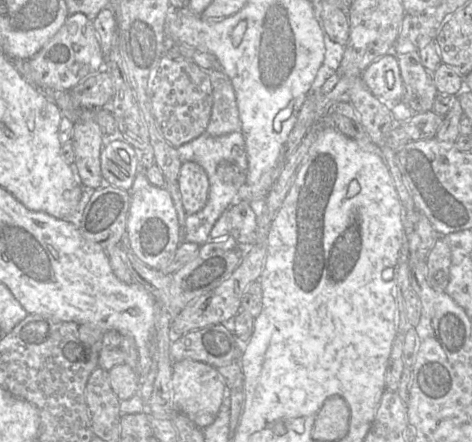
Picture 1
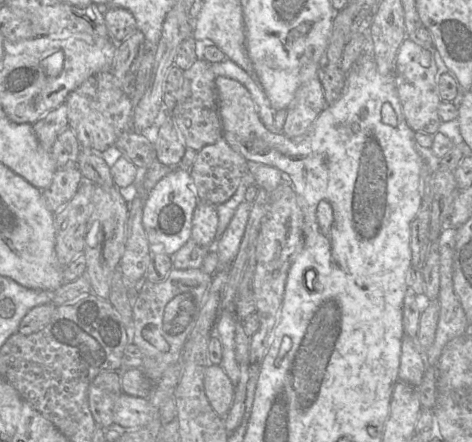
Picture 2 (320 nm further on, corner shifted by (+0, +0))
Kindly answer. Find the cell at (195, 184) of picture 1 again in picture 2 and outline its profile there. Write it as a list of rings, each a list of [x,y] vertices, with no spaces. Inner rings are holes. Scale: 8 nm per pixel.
[[[199,201],[192,219],[191,238],[199,245],[214,248],[219,217],[216,206]]]

